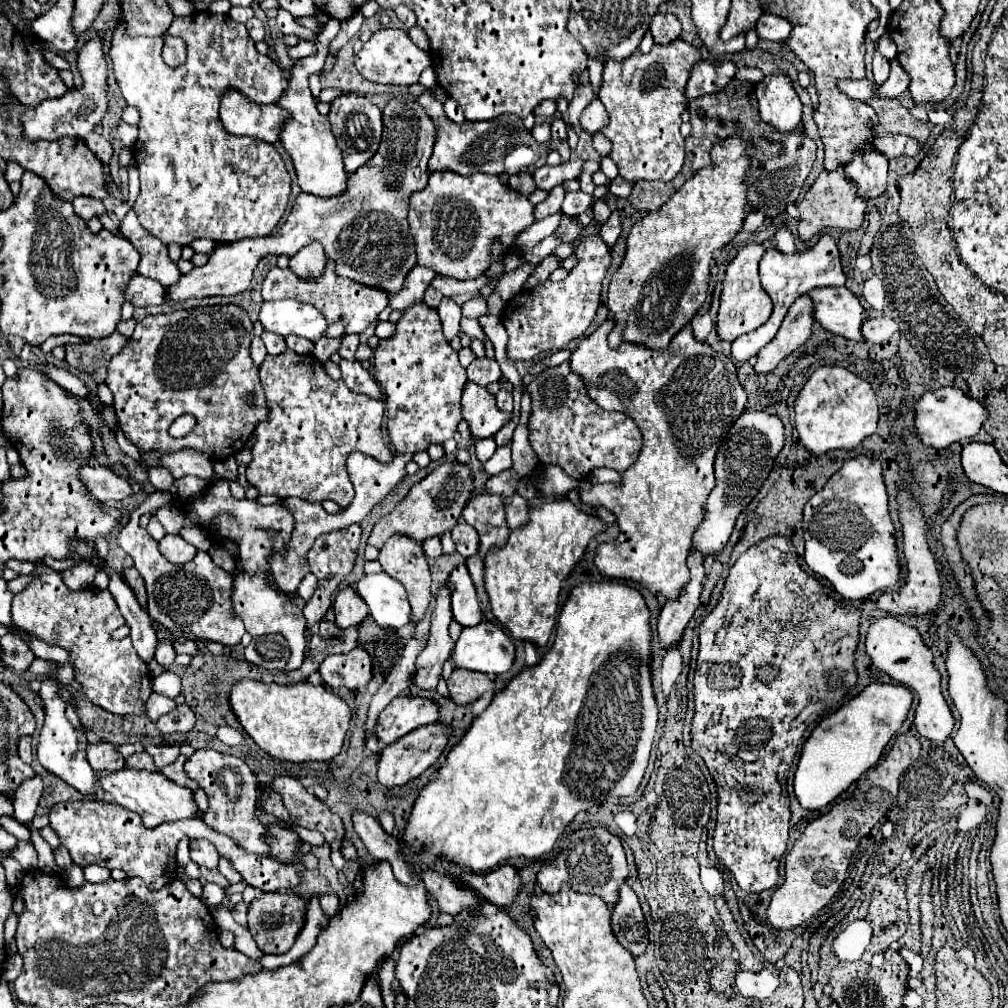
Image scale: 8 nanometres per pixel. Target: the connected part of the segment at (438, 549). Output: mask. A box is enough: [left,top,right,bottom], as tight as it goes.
[422,538,442,558]

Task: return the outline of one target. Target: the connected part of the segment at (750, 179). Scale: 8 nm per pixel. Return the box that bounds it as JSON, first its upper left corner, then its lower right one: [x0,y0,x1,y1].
[628,80,816,218]

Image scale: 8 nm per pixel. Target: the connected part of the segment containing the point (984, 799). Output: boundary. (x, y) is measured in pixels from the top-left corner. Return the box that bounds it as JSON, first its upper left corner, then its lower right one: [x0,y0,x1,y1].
[964,781,992,806]

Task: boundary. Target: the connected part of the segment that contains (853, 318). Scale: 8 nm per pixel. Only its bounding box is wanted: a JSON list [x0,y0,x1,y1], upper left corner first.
[808,288,866,340]

